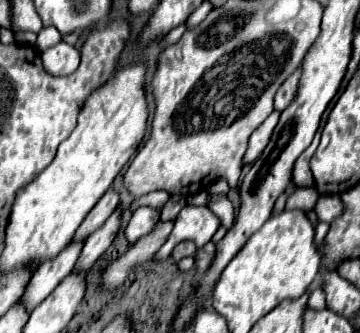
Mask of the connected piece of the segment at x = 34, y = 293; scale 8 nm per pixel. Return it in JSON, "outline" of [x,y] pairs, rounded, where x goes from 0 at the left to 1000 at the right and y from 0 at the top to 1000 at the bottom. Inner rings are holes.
{"outline":[[[194,727],[150,781],[122,787],[72,853],[72,871],[61,895],[50,901],[56,919],[72,925],[72,937],[89,937],[206,805],[217,763],[228,751],[228,733]]]}

